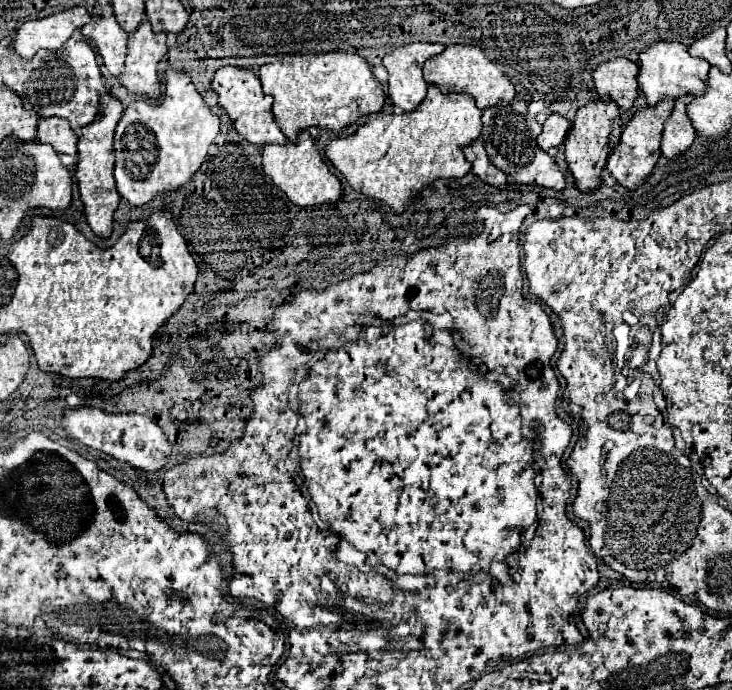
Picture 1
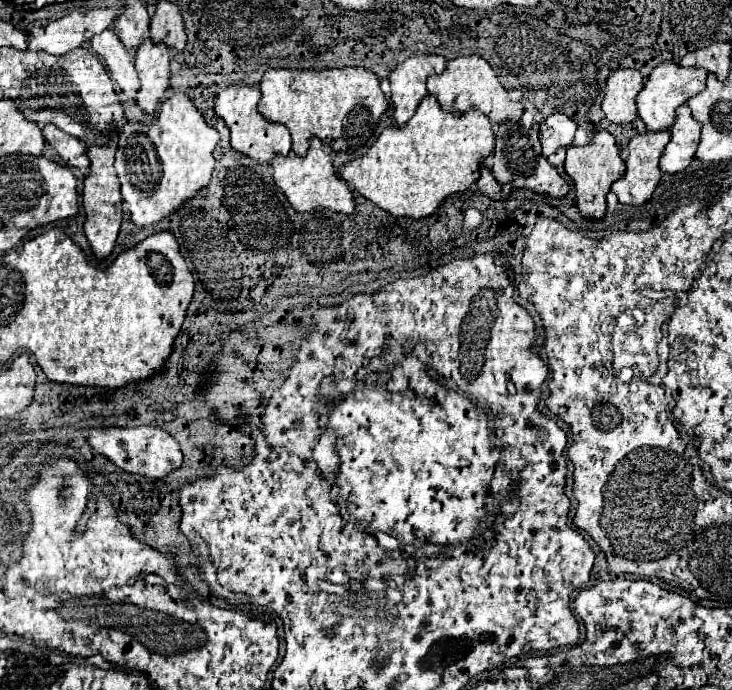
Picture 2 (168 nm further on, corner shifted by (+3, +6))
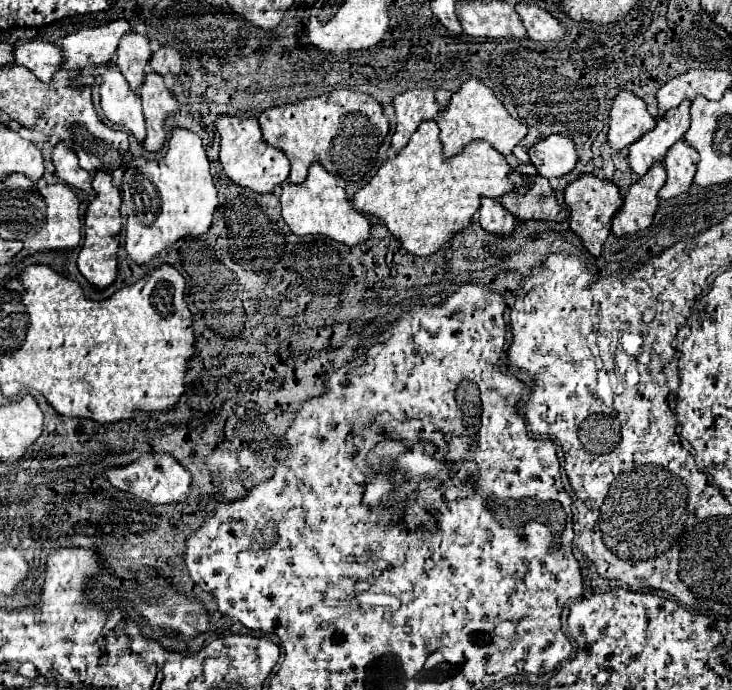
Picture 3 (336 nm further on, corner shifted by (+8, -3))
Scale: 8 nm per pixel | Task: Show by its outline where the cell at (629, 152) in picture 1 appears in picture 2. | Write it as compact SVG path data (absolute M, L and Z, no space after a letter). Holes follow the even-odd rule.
M670 130L634 134L628 142L628 158L624 176L612 184L612 192L622 204L646 202L660 182L658 160L664 144L670 140Z

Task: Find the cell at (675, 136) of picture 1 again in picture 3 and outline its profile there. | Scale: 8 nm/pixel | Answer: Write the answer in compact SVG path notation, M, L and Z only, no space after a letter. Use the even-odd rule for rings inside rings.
M677 141L677 145L673 145L673 149L669 149L663 167L667 171L667 183L661 189L659 197L661 199L673 199L685 191L689 191L695 171L697 171L697 151L689 149L689 145L681 141Z

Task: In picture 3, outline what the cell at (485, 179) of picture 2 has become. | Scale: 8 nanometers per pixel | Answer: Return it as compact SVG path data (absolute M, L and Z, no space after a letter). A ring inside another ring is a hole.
M485 199L479 211L479 223L487 233L497 237L507 237L515 229L515 217L505 211L505 207L493 199Z

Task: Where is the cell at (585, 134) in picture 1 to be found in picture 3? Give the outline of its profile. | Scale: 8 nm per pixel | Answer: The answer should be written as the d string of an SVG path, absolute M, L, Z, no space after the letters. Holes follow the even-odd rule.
M583 175L565 189L565 203L569 207L571 231L581 237L583 245L587 247L587 251L593 257L599 257L601 249L603 249L603 243L607 241L607 237L611 233L611 221L623 205L623 199L619 195L617 185L613 185L611 181L603 183L595 175Z

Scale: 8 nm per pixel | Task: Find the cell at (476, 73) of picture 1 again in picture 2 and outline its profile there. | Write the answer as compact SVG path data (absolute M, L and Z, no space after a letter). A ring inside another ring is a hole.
M470 54L470 56L458 56L454 60L448 60L444 72L428 76L428 92L438 98L442 108L452 112L464 112L470 106L476 106L482 114L486 114L492 122L500 124L506 120L518 120L522 110L516 110L512 100L508 100L506 90L498 82L498 76L488 66L488 62L482 56Z

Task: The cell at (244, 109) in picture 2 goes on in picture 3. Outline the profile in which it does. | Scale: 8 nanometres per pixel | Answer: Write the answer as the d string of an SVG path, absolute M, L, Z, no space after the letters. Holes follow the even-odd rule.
M219 117L215 123L221 135L219 161L225 169L225 175L231 183L251 189L255 193L271 193L277 185L283 185L289 177L289 159L279 149L265 145L261 127L257 119L237 119L237 117Z

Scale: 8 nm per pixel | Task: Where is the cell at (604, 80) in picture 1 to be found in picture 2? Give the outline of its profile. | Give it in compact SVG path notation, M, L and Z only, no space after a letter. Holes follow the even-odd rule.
M616 68L616 70L612 70L608 80L606 80L606 92L604 92L604 100L602 100L602 110L604 110L606 118L616 122L616 124L632 122L638 116L634 98L642 90L642 84L644 84L644 78L636 68Z

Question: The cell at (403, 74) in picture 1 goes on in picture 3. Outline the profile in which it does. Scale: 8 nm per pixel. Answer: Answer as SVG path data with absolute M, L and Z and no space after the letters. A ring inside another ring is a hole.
M415 89L397 95L393 101L397 115L397 129L391 137L393 153L399 153L409 143L409 137L417 131L419 123L435 121L439 117L437 113L447 109L449 99L451 93L441 89Z

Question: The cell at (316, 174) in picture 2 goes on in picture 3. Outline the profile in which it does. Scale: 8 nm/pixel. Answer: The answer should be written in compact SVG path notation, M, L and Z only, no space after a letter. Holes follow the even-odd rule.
M317 163L311 165L305 183L291 185L287 181L281 189L283 189L283 193L281 193L283 219L289 225L293 235L301 235L301 237L303 235L325 235L347 247L355 247L369 239L371 221L353 207L345 189L321 165L317 165Z

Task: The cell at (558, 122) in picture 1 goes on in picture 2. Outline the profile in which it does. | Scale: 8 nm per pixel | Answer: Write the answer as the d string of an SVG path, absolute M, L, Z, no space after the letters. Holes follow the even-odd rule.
M554 112L550 114L542 126L540 126L540 144L542 144L542 156L554 154L558 148L566 148L574 142L576 122L572 122L566 114Z

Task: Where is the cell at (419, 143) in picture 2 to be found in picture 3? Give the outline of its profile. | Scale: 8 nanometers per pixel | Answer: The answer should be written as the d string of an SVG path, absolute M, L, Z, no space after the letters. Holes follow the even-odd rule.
M423 121L409 145L395 159L385 161L377 175L355 193L353 205L359 211L385 221L387 229L409 253L427 257L439 251L455 233L471 225L483 197L501 199L515 191L515 185L509 179L511 171L513 167L507 159L483 141L469 145L465 153L445 161L441 157L437 123Z

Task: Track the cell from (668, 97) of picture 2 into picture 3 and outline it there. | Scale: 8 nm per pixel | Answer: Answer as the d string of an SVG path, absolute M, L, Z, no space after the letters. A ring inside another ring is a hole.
M681 105L673 109L669 117L657 117L657 127L629 147L629 165L635 175L633 181L641 179L655 163L663 161L671 145L685 135L691 125L689 107L691 105Z

